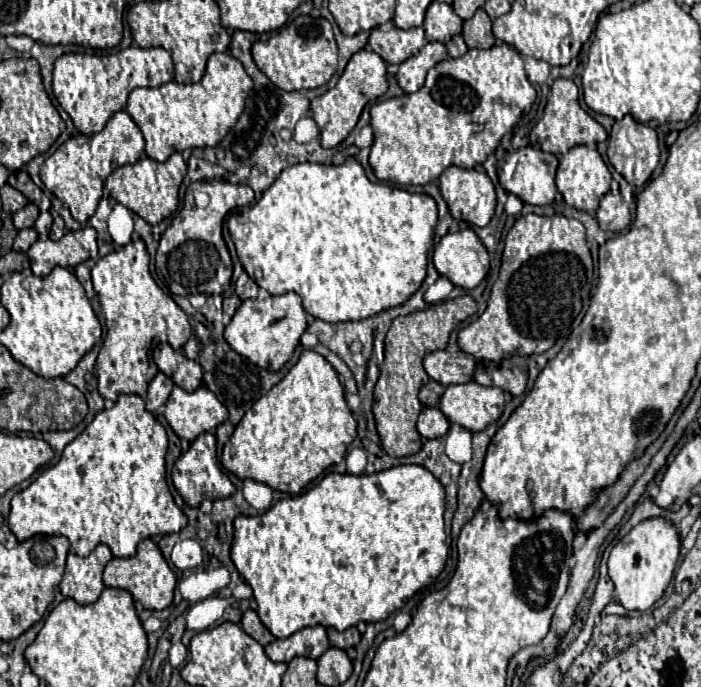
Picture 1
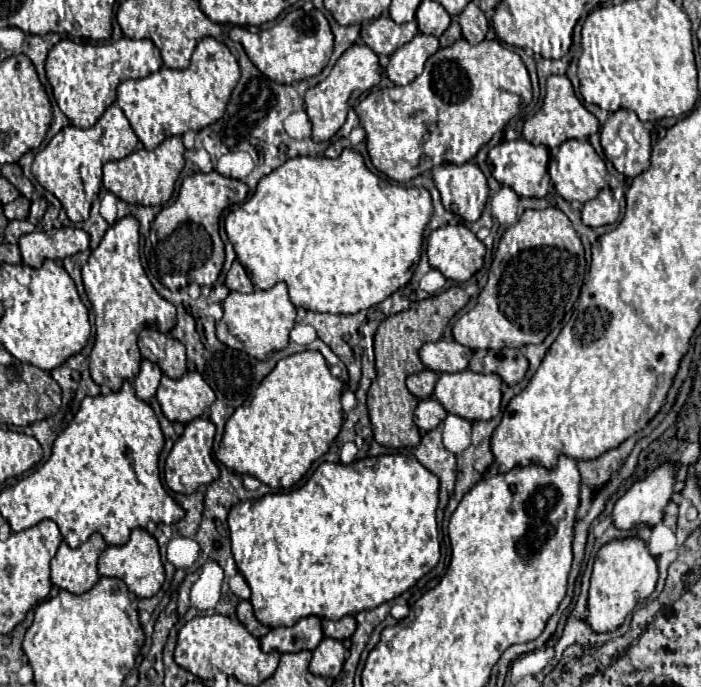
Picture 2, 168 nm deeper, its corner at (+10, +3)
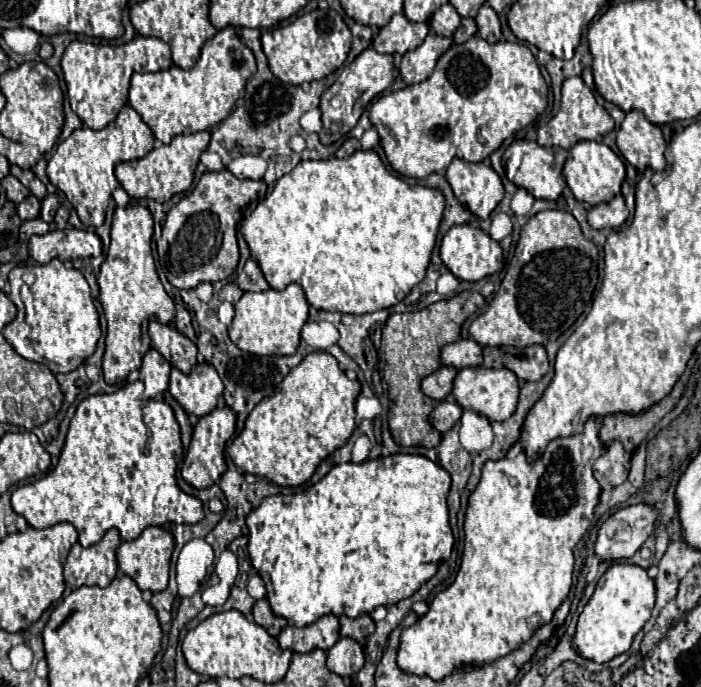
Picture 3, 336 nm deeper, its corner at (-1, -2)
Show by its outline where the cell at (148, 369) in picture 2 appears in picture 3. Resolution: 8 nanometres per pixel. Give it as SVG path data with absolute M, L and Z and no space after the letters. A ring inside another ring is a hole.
M150 349L142 357L140 365L140 381L146 385L148 397L158 397L168 389L168 379L170 379L170 363L156 351Z

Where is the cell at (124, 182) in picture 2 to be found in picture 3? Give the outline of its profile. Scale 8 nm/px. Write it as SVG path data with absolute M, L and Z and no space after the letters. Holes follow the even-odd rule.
M200 131L200 133L190 133L190 135L178 135L174 137L168 145L154 147L146 157L134 159L120 163L116 167L116 177L124 191L132 199L154 199L158 203L164 203L172 199L178 193L184 193L190 189L194 171L200 159L200 153L206 151L210 143L210 131Z

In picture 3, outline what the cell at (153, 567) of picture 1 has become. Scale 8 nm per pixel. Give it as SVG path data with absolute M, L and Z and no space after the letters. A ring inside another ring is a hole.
M146 527L138 539L134 541L124 541L118 547L118 567L122 573L126 573L128 577L132 577L136 581L136 585L144 591L150 589L154 593L164 591L168 585L168 571L170 571L170 555L174 549L174 537L168 529L162 527Z

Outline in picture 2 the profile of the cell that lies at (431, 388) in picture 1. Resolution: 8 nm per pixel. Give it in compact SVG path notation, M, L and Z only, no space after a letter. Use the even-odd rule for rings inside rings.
M423 370L423 372L419 372L419 374L409 376L407 388L409 388L409 392L411 392L415 398L425 400L425 398L431 398L431 396L433 396L433 388L435 388L435 384L437 384L437 378L439 378L437 372Z

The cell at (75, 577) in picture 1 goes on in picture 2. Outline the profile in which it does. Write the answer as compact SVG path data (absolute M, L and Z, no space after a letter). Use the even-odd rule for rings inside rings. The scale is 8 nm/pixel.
M93 534L79 548L69 548L63 542L51 560L51 582L71 594L83 594L91 590L101 578L97 572L97 558L105 548L107 544L99 534Z

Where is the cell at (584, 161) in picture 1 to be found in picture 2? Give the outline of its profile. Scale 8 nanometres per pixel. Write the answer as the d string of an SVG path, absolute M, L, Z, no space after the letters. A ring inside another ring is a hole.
M567 140L561 144L559 152L555 154L555 164L557 170L549 170L551 174L551 182L555 186L555 190L559 192L559 196L567 202L587 202L593 196L599 194L599 190L603 188L605 176L607 176L607 168L605 162L597 156L597 152L593 150L593 146L589 142L579 142L579 140Z

